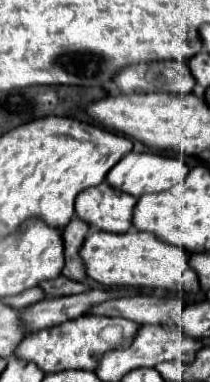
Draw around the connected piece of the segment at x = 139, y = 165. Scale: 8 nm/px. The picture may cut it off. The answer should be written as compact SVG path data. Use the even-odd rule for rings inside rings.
M128 152L106 176L112 188L118 188L132 196L148 192L164 192L174 184L184 182L188 166L178 158L158 156L148 152Z

